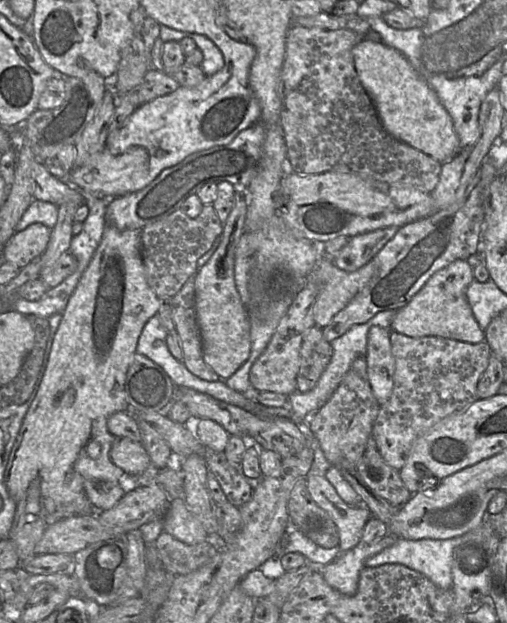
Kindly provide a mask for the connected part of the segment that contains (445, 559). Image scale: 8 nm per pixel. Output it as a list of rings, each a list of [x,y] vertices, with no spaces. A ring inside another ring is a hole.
[[[470,532],[459,537],[442,540],[397,540],[392,546],[372,556],[368,560],[367,566],[381,566],[389,564],[402,565],[421,573],[437,587],[441,589],[450,589],[453,587],[451,575],[453,551],[462,542],[462,539],[468,535],[470,535]]]

